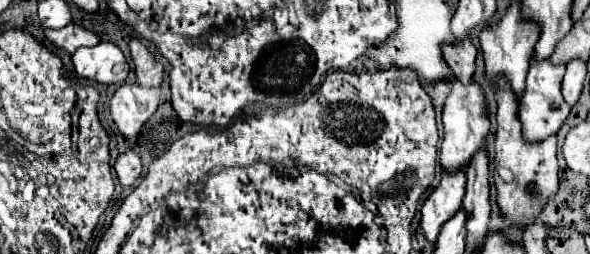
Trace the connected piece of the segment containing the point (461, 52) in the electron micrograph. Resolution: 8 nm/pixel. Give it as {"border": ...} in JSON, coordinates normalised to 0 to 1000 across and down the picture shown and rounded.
{"border":[[[785,157],[785,173],[758,173],[751,181],[751,220],[758,236],[758,260],[768,276],[771,307],[781,331],[795,331],[805,283],[805,220],[808,197],[798,173],[798,157]]]}

